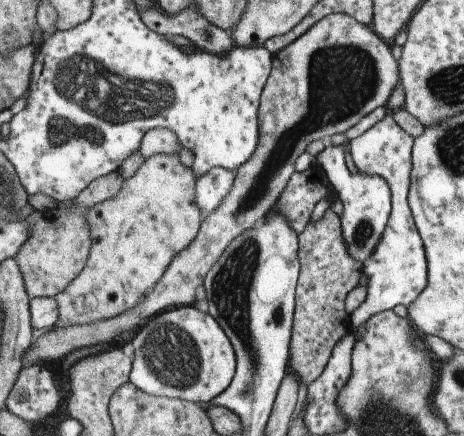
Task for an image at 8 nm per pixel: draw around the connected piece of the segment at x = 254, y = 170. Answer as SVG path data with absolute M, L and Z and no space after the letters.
M333 13L323 20L318 20L305 34L302 34L281 52L273 55L272 70L259 100L260 140L256 146L256 152L238 168L232 190L228 192L228 196L220 204L220 208L216 208L216 212L206 216L195 240L192 240L192 244L188 244L188 248L172 260L160 281L137 306L121 315L111 319L102 319L96 323L73 326L56 325L42 334L35 343L28 346L28 350L22 356L22 366L28 362L38 363L43 359L58 360L79 348L120 340L122 332L128 332L136 326L143 325L153 316L174 308L194 306L196 288L203 286L212 264L224 254L224 250L236 236L240 236L242 232L264 222L266 214L280 199L290 178L294 176L296 160L300 154L306 153L307 146L315 140L327 141L332 135L345 134L373 110L380 106L384 107L398 84L398 61L394 59L388 44L384 40L380 40L370 25L361 24L354 16L343 13Z

